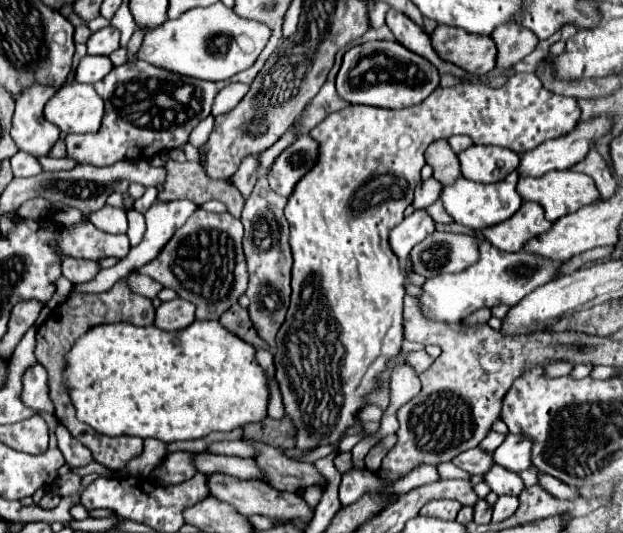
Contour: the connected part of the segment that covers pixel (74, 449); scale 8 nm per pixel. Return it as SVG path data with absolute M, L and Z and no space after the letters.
M62 423L56 429L56 437L58 437L58 447L70 467L84 467L92 461L90 449L86 449L82 443L78 443Z

